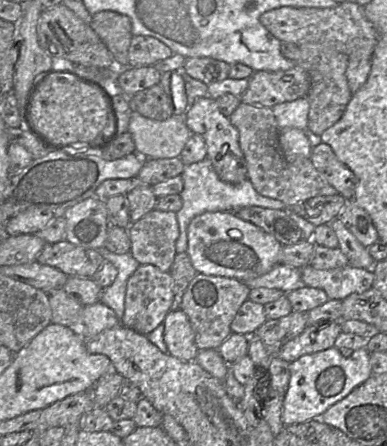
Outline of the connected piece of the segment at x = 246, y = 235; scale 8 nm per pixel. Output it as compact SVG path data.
M204 212L187 227L187 250L198 273L233 278L241 282L262 276L280 263L283 245L256 225L230 212Z

